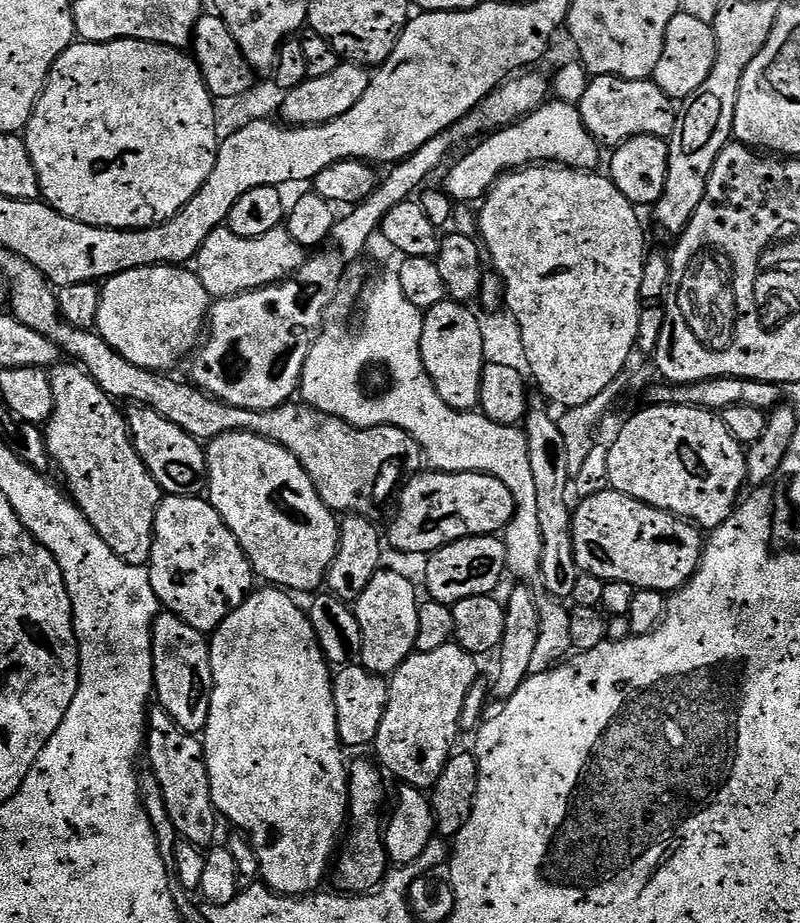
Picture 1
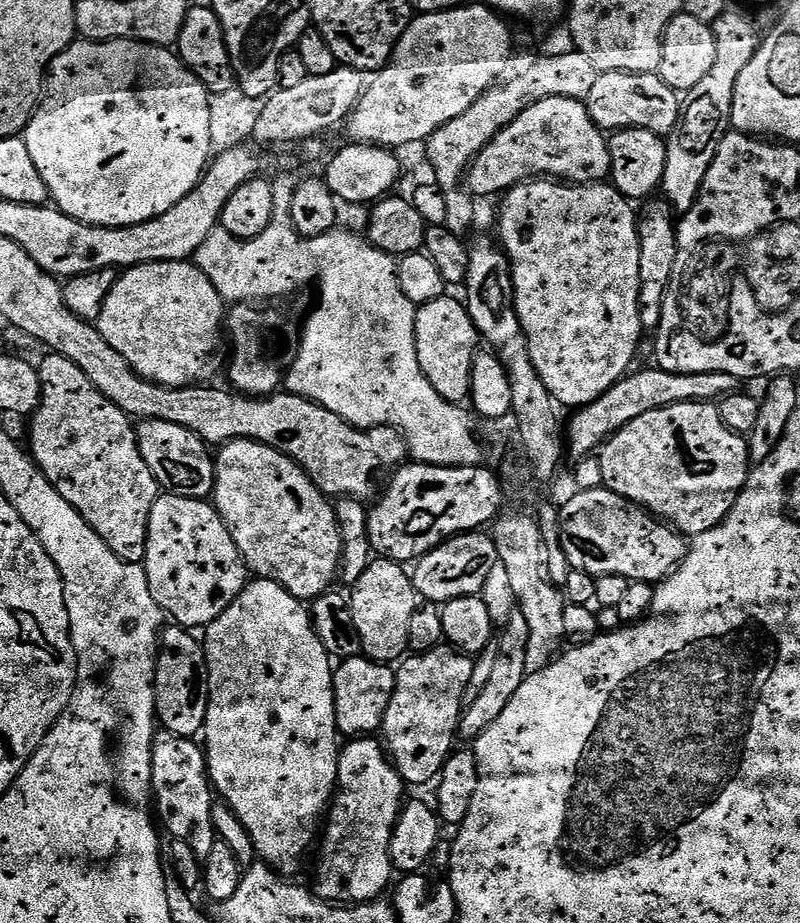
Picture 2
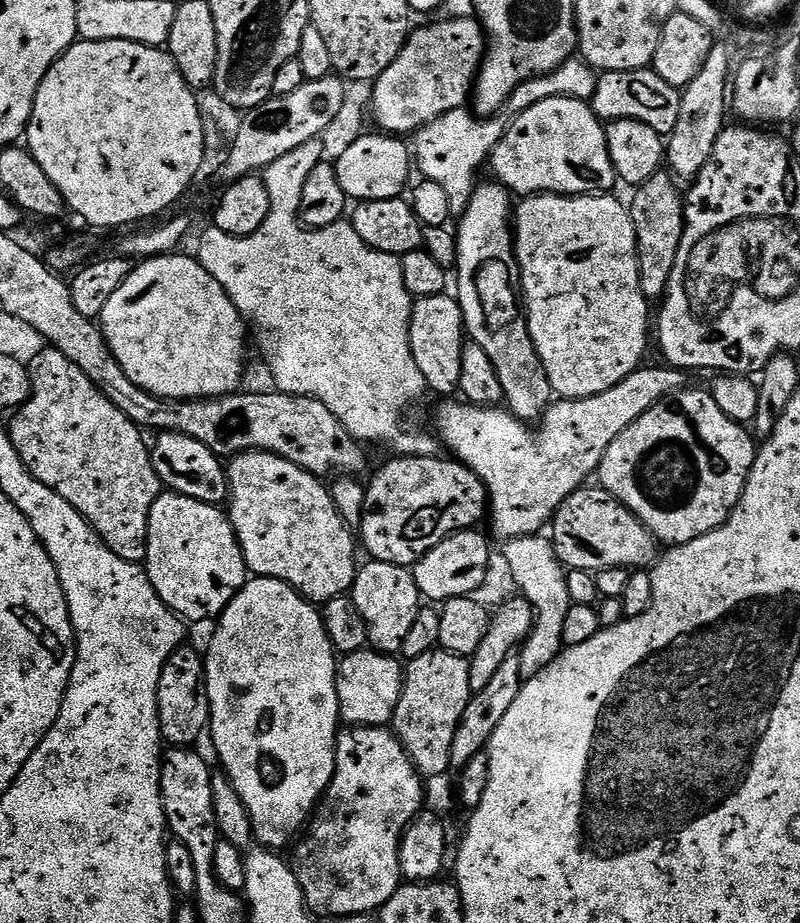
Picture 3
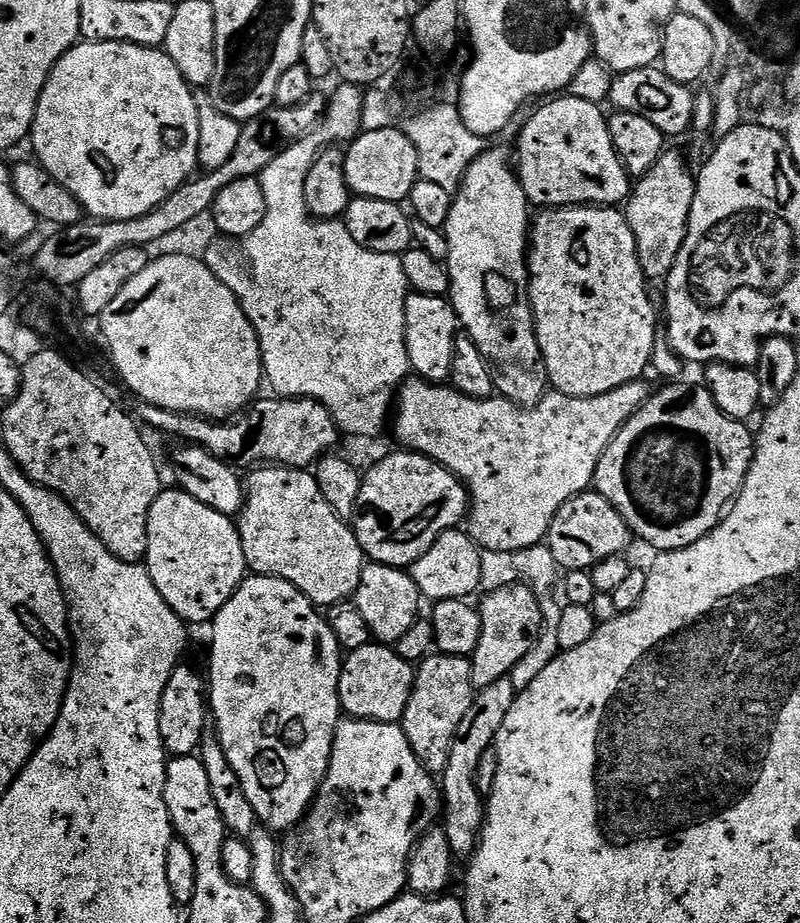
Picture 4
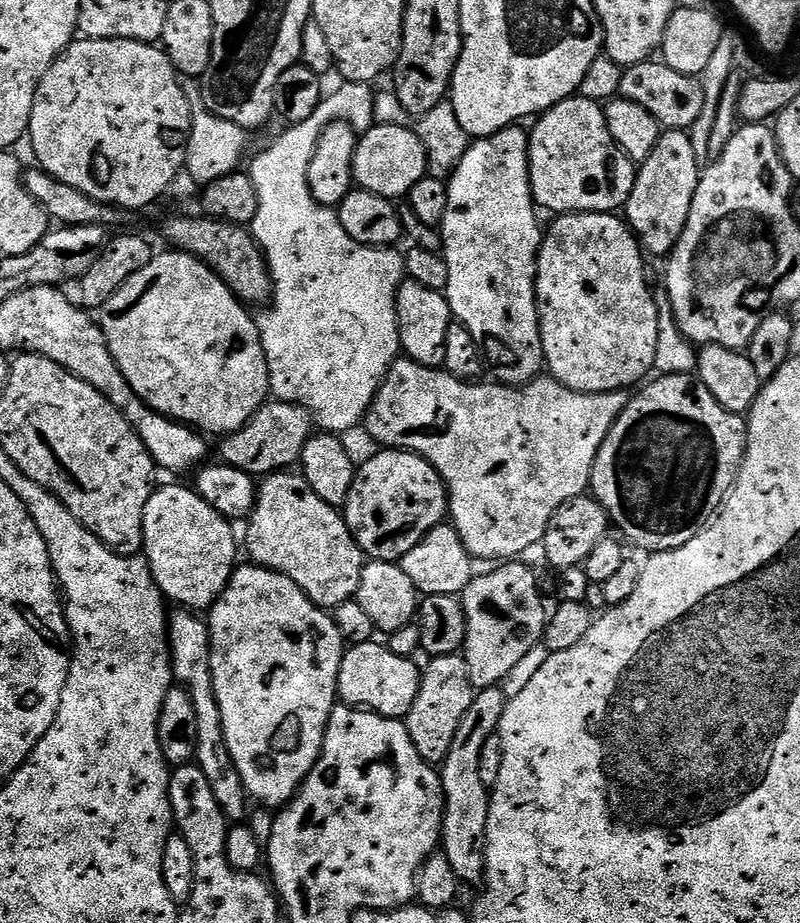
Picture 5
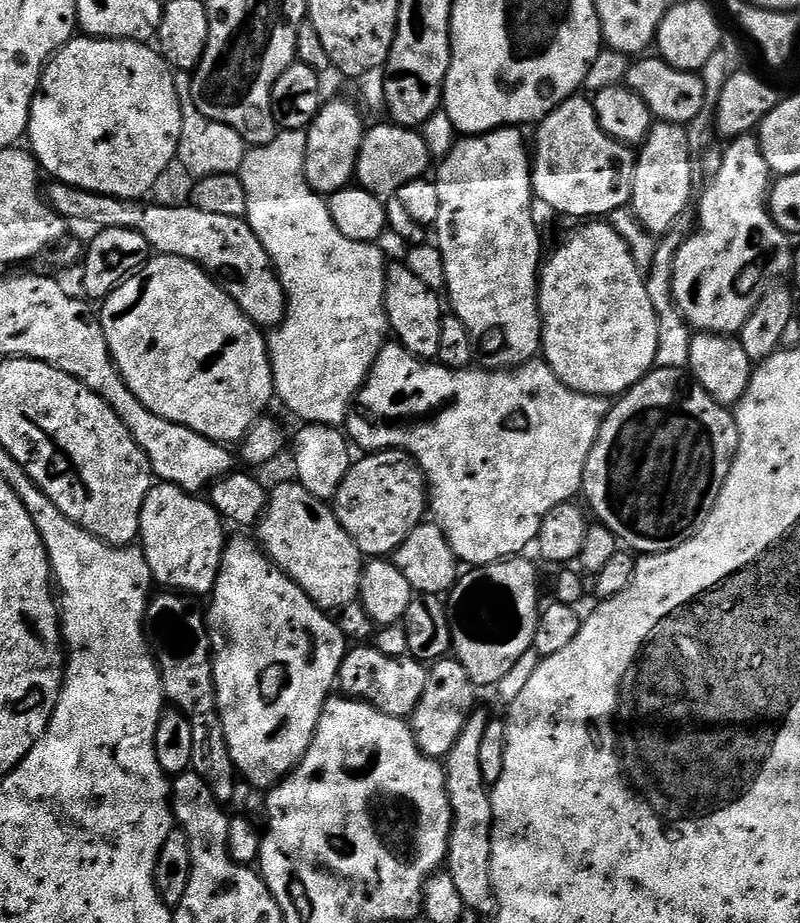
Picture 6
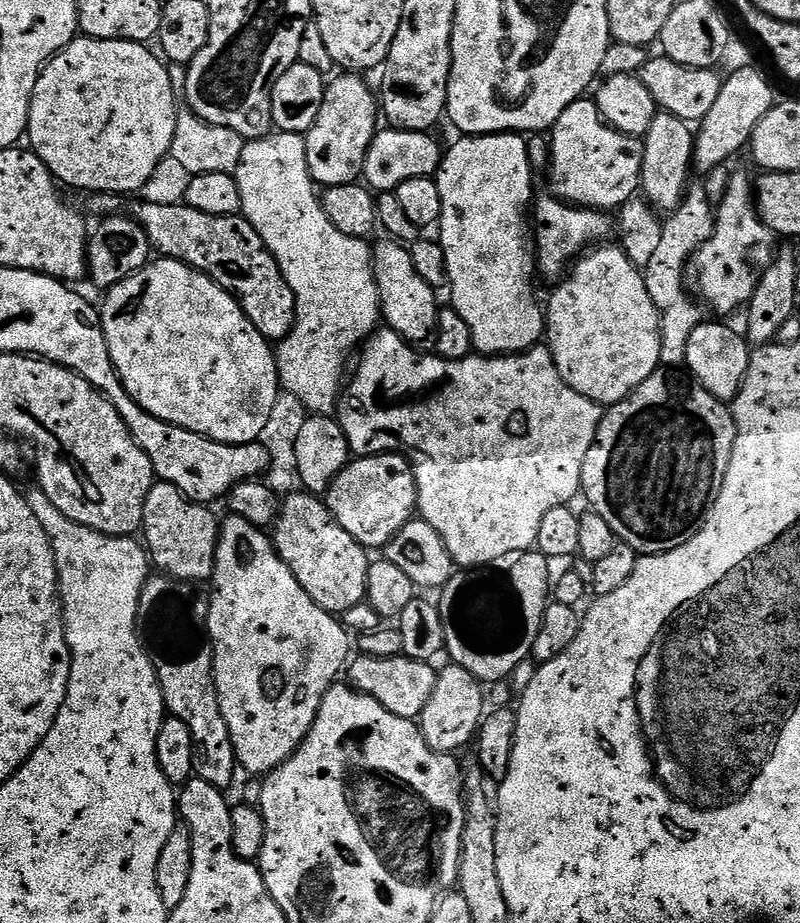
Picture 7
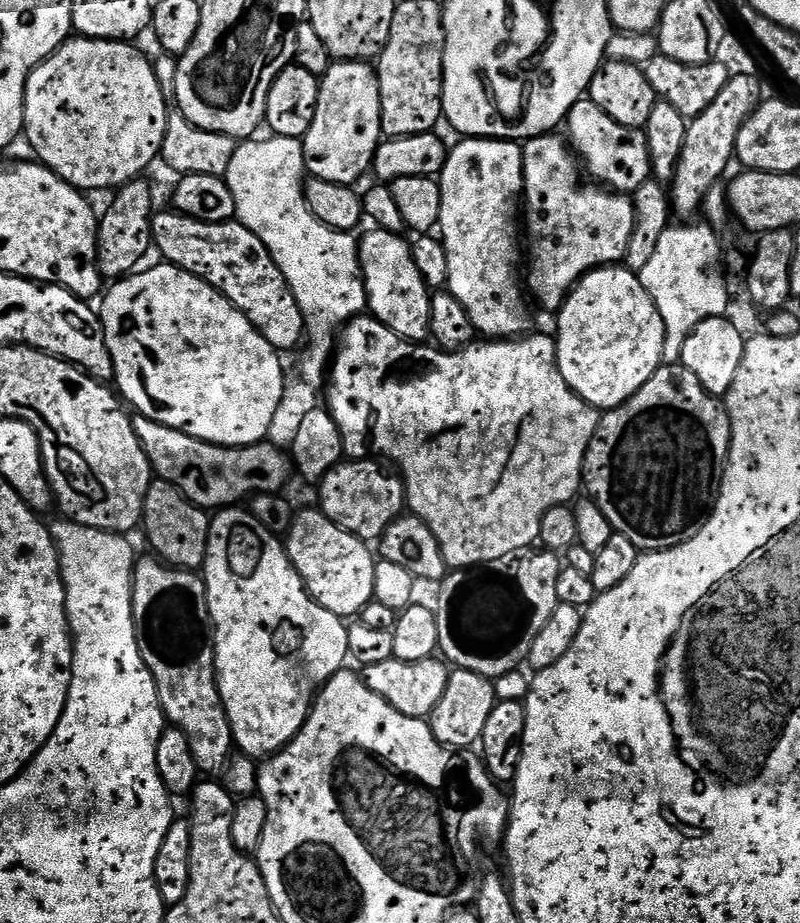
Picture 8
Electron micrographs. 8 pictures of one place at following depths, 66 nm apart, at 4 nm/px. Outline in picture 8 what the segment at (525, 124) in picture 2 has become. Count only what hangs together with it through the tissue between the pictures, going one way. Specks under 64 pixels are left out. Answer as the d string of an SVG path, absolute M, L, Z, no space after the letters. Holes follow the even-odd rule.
M580 100L569 110L567 128L572 151L582 161L587 175L589 172L592 175L589 177L603 187L621 194L633 194L653 175L647 131L614 122L614 118L592 100Z

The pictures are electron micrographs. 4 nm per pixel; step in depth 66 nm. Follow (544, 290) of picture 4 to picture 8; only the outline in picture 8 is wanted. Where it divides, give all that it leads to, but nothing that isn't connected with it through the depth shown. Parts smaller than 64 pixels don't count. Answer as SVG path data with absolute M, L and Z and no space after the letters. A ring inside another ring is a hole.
M625 266L595 268L580 277L579 284L564 299L556 320L556 361L562 378L579 396L597 410L617 408L638 394L663 365L664 326L658 307L643 289L639 275Z

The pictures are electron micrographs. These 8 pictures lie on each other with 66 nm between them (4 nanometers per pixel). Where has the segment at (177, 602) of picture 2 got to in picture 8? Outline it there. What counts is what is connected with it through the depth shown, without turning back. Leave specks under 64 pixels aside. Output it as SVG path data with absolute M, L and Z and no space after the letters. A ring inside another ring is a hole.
M153 479L144 503L142 532L152 543L151 551L173 568L200 570L204 567L210 516L203 508L187 500L168 480Z

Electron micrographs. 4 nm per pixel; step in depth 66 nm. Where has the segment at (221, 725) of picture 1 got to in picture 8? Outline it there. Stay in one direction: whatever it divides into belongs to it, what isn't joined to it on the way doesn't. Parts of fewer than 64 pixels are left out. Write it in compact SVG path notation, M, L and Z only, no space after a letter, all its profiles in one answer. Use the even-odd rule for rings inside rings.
M229 506L219 509L211 517L202 575L204 584L208 587L208 619L211 624L212 643L216 645L216 681L226 710L226 718L230 722L232 739L235 747L243 755L251 758L267 758L280 751L296 737L312 709L312 702L316 699L316 693L323 688L325 682L333 674L341 671L347 665L344 663L349 663L348 624L341 617L335 616L330 610L326 610L313 596L309 596L308 591L304 588L302 578L296 573L290 562L288 549L282 543L281 537L275 532L266 530L266 526L262 526L262 522L258 522L258 518L254 518L247 507Z

